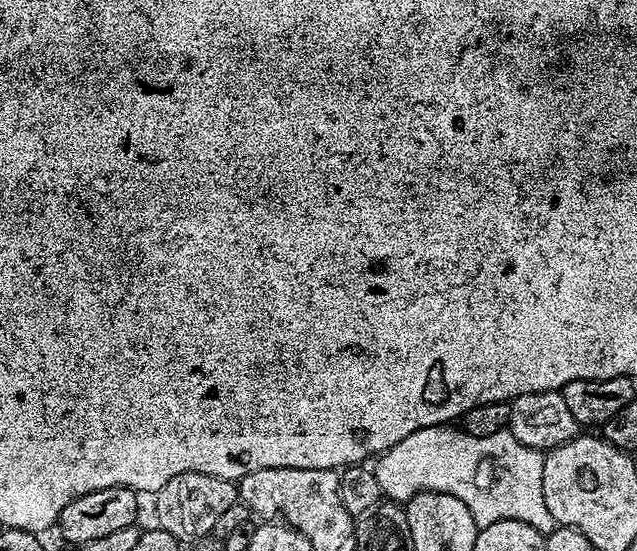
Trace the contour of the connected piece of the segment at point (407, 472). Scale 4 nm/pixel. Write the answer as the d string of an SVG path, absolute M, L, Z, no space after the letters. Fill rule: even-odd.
M454 424L425 426L377 455L372 469L383 495L395 504L436 492L469 500L468 512L479 528L500 520L520 520L547 535L556 525L544 504L543 451L520 444L509 429L496 432L496 436L468 436Z

